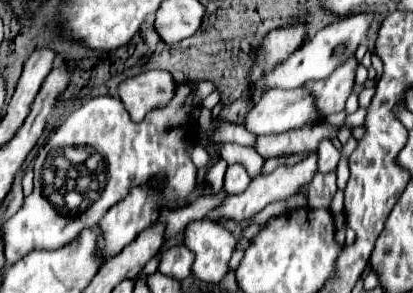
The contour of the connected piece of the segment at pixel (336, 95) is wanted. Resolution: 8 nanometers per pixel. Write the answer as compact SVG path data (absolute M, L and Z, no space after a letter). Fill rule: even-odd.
M352 57L342 67L336 67L332 75L324 81L314 81L314 83L304 83L302 87L314 93L314 103L320 119L344 111L346 99L350 97L354 85L356 85L356 69L358 69L358 59Z

